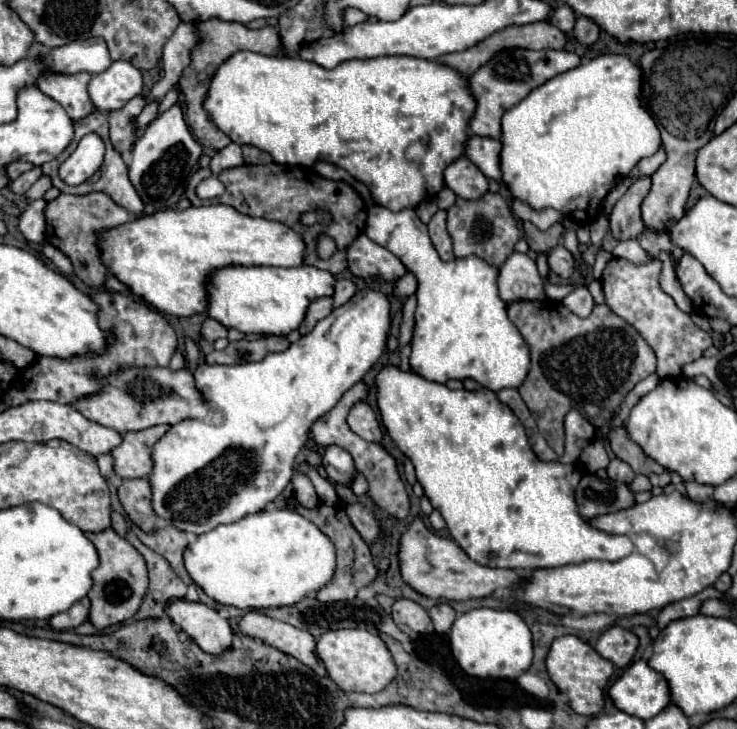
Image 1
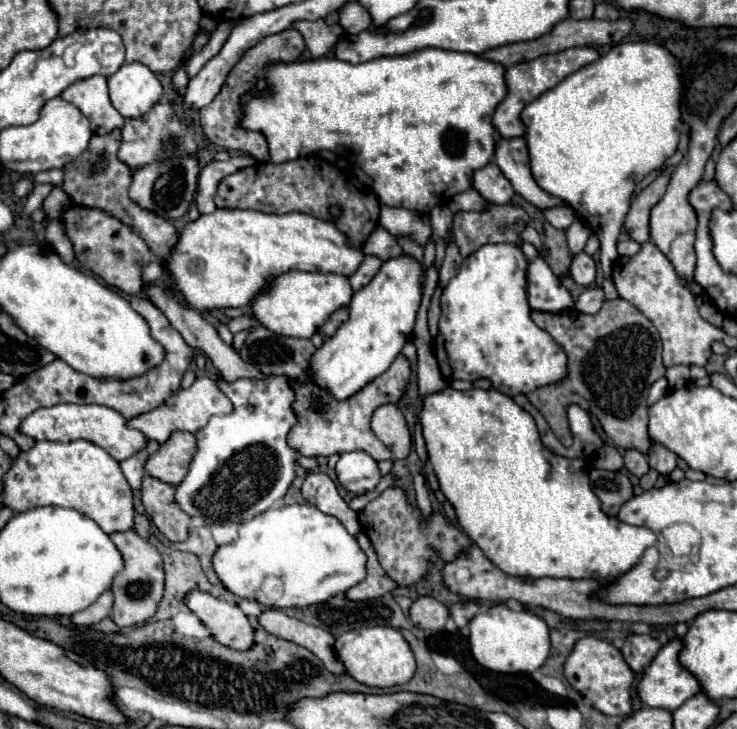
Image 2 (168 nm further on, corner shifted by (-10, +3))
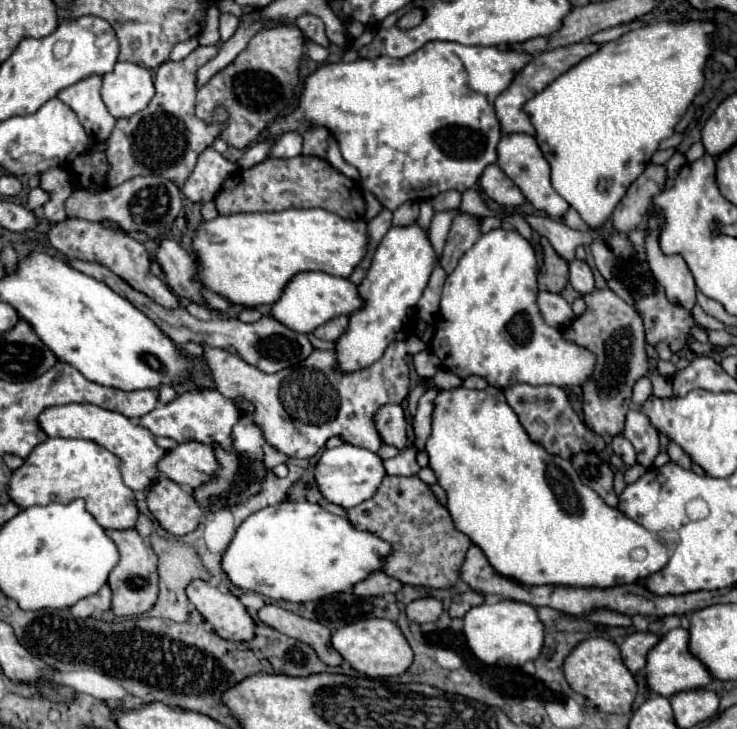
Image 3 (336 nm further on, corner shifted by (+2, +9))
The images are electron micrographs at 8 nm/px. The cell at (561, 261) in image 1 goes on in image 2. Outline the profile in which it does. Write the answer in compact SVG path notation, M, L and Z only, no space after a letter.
M580 252L580 256L572 258L570 276L580 286L592 286L594 280L596 280L596 264L594 264L594 260L588 254Z

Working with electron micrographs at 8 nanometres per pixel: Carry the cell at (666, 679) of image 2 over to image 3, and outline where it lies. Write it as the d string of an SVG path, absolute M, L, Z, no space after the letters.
M674 628L666 636L662 636L660 642L648 652L648 658L646 658L646 684L648 684L650 692L668 698L668 696L674 696L676 692L704 688L712 680L712 676L706 672L702 662L696 656L690 654L688 640L690 640L688 630Z

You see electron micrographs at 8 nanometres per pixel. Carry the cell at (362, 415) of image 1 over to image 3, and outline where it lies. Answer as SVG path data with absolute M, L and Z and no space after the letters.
M384 404L374 414L374 426L384 444L396 446L398 450L402 450L406 446L408 436L406 436L406 418L404 418L402 406Z

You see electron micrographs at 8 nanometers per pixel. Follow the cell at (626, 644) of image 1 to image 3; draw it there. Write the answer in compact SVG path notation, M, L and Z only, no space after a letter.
M634 632L626 636L626 640L620 644L620 652L626 668L630 672L642 670L646 664L646 654L656 642L658 642L658 636L650 632Z

